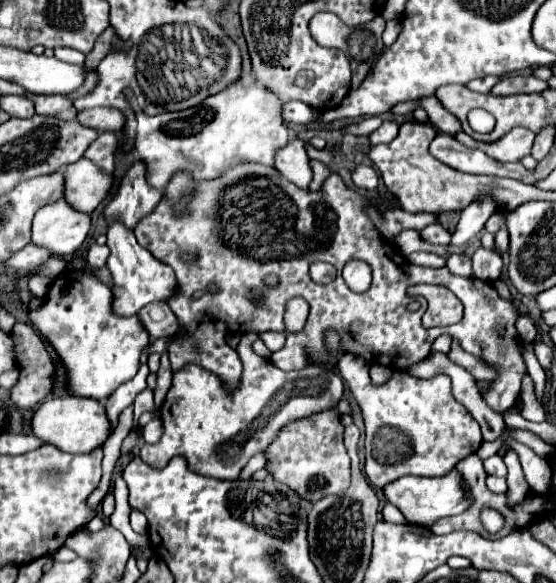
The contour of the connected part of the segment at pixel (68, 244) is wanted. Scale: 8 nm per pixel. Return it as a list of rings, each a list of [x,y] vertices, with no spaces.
[[[57,200],[37,210],[31,228],[31,244],[45,246],[53,256],[71,256],[89,234],[89,214],[73,210]]]

